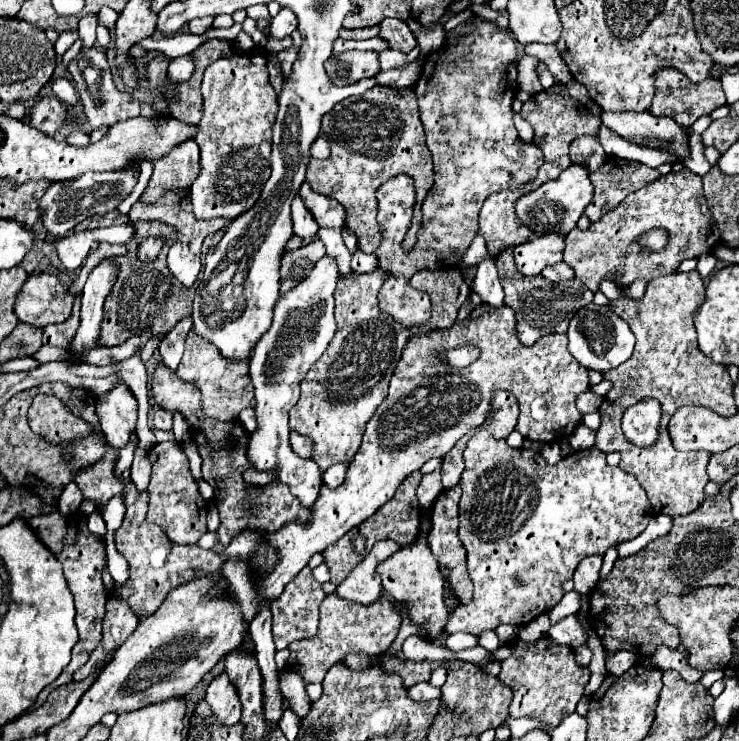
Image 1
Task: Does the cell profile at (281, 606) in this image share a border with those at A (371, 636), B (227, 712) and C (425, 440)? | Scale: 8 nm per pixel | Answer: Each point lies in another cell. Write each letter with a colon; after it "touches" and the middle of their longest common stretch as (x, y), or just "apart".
A: touches (318, 626)
B: apart
C: touches (288, 582)

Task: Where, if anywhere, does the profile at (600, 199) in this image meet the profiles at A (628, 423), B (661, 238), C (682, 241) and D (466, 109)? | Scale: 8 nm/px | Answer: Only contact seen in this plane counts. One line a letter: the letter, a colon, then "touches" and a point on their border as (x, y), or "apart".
A: apart
B: apart
C: touches (625, 198)
D: apart

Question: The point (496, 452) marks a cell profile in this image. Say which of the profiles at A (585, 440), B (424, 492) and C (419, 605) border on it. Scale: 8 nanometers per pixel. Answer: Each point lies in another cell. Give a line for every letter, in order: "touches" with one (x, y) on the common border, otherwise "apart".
A: touches (583, 449)
B: apart
C: touches (447, 619)

